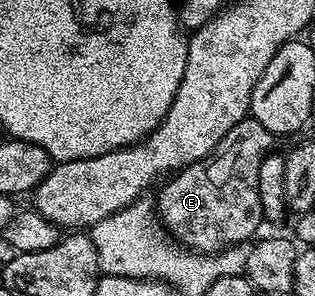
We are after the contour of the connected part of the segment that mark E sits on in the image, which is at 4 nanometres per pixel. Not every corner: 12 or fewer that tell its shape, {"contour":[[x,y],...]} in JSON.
{"contour":[[251,115],[154,201],[181,245],[219,253],[265,220],[274,135]]}

